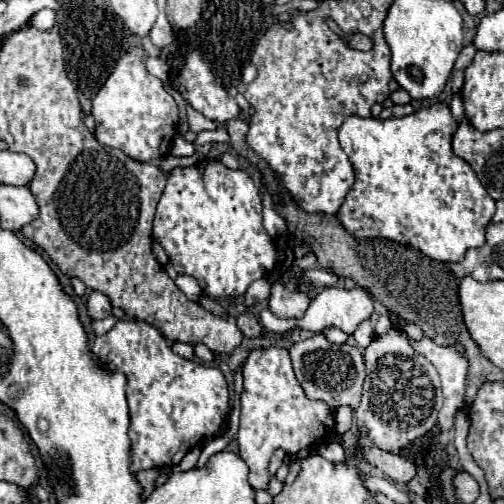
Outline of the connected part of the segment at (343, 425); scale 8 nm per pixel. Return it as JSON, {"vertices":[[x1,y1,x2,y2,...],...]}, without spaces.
{"vertices":[[339,406,335,412,335,430,339,434,345,434,353,428,353,408,349,406]]}

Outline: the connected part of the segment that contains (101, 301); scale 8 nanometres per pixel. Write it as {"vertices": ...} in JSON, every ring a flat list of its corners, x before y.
{"vertices":[[91,292,89,300,87,300,87,312,93,320,99,320,99,318,107,318,111,314,111,302,105,294,101,292]]}

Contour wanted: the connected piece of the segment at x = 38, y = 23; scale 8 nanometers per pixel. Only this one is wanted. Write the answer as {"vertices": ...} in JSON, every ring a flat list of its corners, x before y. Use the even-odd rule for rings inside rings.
{"vertices":[[43,8,43,10,39,10,39,12,31,18,31,24,33,24,35,28,47,32,47,30,51,30,51,28,55,26,55,12,53,12,51,8]]}

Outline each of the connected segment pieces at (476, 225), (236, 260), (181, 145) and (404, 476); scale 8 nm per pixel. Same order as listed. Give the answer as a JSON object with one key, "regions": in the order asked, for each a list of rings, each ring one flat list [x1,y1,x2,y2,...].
{"regions":[[[435,102,403,118,345,118,339,128,339,144,353,164,355,184,337,212,341,224,355,238,387,238,403,242,439,262,461,262,469,248,483,246,485,226,495,214,495,200,487,194,473,168,453,154,451,138,457,126,449,106,443,102]],[[207,160,191,168,175,168,169,174,153,222,153,240,165,248,179,274,193,276,201,284,203,292,213,298,243,296,253,280,265,278,277,264,275,242,263,228,261,196,257,186,245,172,231,172,219,160]],[[177,134,177,136,173,138,171,156,177,156,177,158,181,158,181,156,193,156,193,154,195,154,195,146,193,146,193,144,189,144,189,142,185,142,185,138]],[[361,428,359,440,361,440,361,450,363,450,369,466,377,468,381,474,385,474,387,478,391,478,393,482,399,482,399,484,405,484,413,478,415,466,405,456,379,452,379,448,375,448,375,444,371,444,371,438,367,436,367,428]]]}

